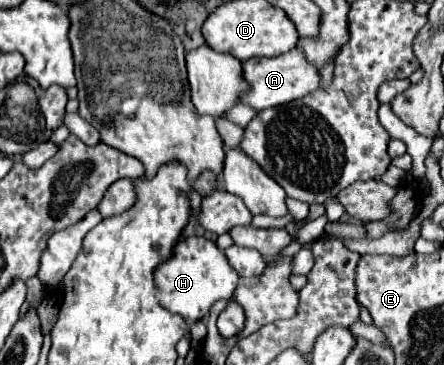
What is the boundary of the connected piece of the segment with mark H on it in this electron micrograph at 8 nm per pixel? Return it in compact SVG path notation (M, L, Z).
M188 237L180 239L174 257L156 269L156 283L160 289L160 303L168 311L182 315L188 323L196 323L210 313L210 307L218 299L232 297L234 287L238 285L238 273L230 267L226 255L216 247L216 243L206 237Z

